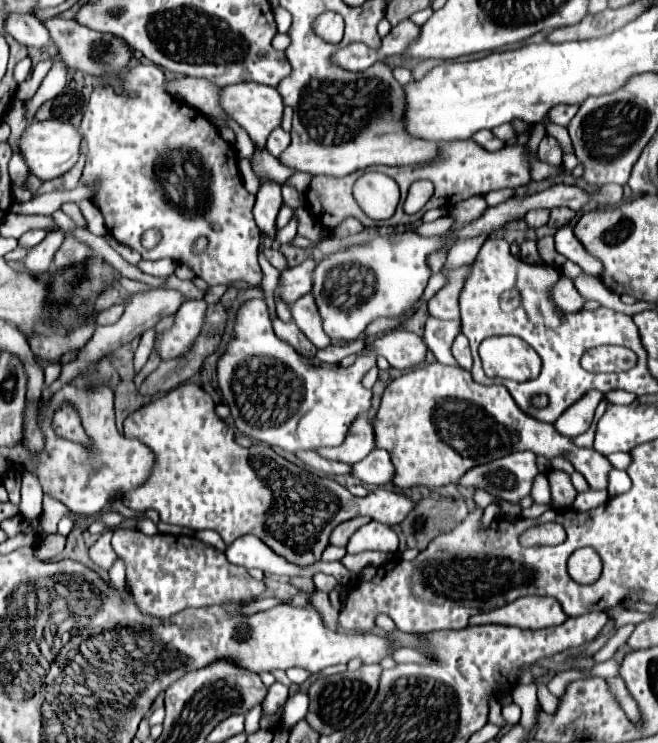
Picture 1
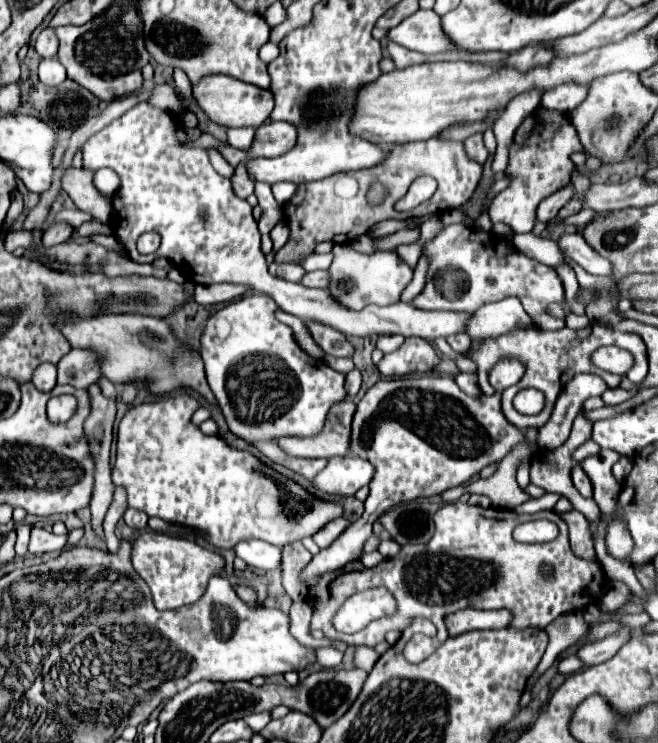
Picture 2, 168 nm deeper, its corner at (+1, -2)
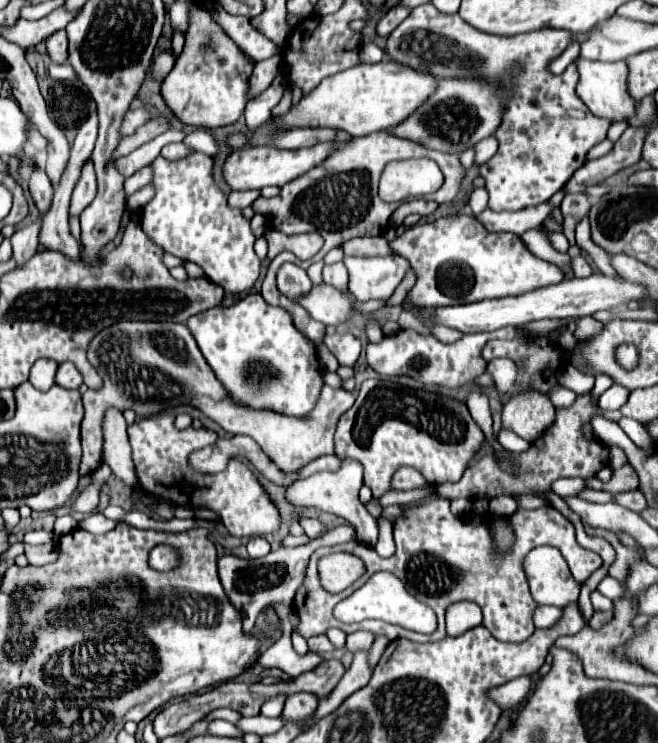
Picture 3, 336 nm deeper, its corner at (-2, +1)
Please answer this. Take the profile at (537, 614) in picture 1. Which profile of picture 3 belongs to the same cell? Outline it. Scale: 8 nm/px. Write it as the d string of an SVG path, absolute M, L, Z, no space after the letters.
M461 601L447 607L445 621L447 621L447 635L463 635L465 631L473 629L475 625L481 625L481 609L475 603Z

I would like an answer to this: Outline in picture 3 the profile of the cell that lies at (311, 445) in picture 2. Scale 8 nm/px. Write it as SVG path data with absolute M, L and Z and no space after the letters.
M121 321L103 329L87 349L89 363L103 379L101 389L87 389L83 395L85 419L81 425L83 459L79 473L91 475L101 467L103 453L103 417L105 411L115 407L117 411L133 409L141 417L157 415L175 405L193 405L209 419L221 425L231 435L249 435L271 457L271 461L283 471L299 471L313 459L333 453L333 433L339 417L355 403L353 393L345 389L333 389L325 385L321 389L315 409L307 417L283 417L269 409L247 409L227 397L223 385L209 369L195 339L183 323L159 323L159 321Z

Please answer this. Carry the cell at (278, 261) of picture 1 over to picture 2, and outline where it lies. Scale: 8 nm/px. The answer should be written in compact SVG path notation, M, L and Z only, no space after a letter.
M272 262L270 264L270 274L272 276L278 276L278 278L284 278L284 280L290 280L290 282L298 282L306 272L300 264L294 264L294 262Z

